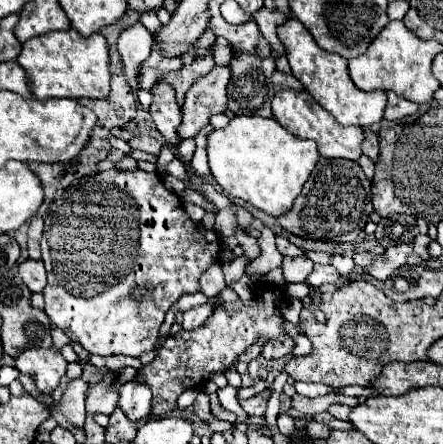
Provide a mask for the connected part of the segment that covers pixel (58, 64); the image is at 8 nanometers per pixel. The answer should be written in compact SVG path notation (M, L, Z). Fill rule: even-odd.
M75 29L51 31L23 43L17 63L25 69L31 93L37 99L67 97L67 99L103 99L109 95L109 51L101 33L81 37Z

